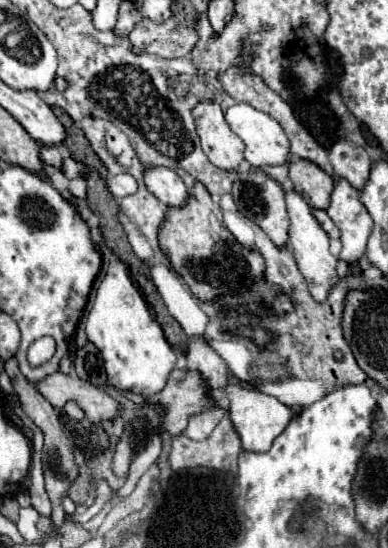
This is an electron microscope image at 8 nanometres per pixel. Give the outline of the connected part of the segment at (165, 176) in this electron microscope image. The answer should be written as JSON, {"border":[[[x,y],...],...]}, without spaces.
{"border":[[[167,167],[145,171],[145,185],[165,207],[181,207],[189,197],[189,189],[181,177]]]}

